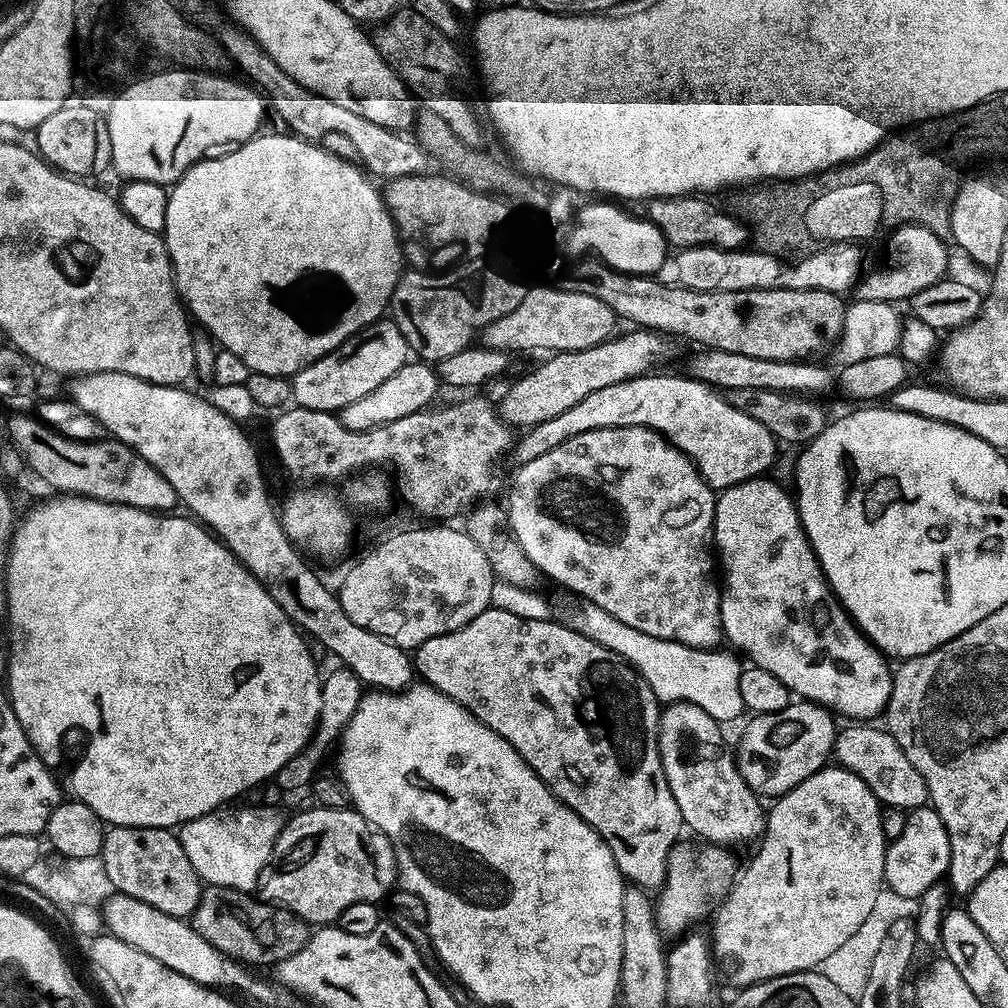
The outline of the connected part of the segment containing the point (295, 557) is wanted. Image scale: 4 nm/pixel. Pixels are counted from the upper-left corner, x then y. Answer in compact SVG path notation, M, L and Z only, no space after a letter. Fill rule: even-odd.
M92 372L88 376L77 376L71 381L70 399L86 414L98 418L102 422L105 433L111 439L130 446L154 470L162 474L174 486L176 499L181 505L189 508L187 511L201 525L207 526L228 549L234 553L241 564L248 569L250 575L265 588L283 608L288 619L307 634L313 641L317 640L324 648L329 648L337 656L341 665L347 666L360 679L361 685L372 690L399 692L407 688L414 680L414 664L409 653L392 644L385 637L372 633L355 625L347 617L346 611L340 605L339 595L334 594L308 569L309 561L298 551L295 544L288 541L284 527L280 524L277 505L272 505L268 497L268 488L264 485L264 472L260 469L260 456L254 445L248 441L248 436L223 412L215 408L208 400L187 392L187 387L174 384L155 384L142 378L134 378L130 374L117 372Z

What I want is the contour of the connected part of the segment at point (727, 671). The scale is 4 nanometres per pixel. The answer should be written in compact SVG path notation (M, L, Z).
M585 603L583 607L574 621L576 631L621 656L646 681L657 700L665 705L690 702L694 706L702 706L702 710L721 724L745 713L739 689L744 666L735 653L724 652L722 648L691 648L673 640L654 638L650 634L642 634L642 630L634 630L634 626L626 626L626 622L618 622L614 614L606 614L606 610L598 606Z

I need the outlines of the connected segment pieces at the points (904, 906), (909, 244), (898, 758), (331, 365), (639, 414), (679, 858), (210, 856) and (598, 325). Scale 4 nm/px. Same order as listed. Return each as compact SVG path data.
M887 888L881 889L878 897L874 900L869 917L846 940L845 945L838 946L833 954L822 960L818 971L824 977L829 978L830 982L834 982L838 986L838 990L843 990L853 999L858 1000L863 994L876 952L880 949L880 945L882 945L890 926L896 919L915 917L918 911L919 901L917 899L902 898L900 894L896 894L894 891Z
M907 222L899 225L900 229L888 240L888 248L894 260L892 268L884 268L881 272L872 272L868 277L855 285L854 292L861 300L886 300L889 302L911 301L922 290L934 286L945 279L948 272L948 248L940 241L940 232L931 232L921 224Z
M872 724L846 726L848 727L841 727L837 731L833 744L833 757L839 767L858 774L885 807L911 810L925 807L929 803L925 779L914 769L914 764L906 757L890 732L874 728L876 726Z
M378 319L354 333L349 340L343 340L339 348L318 358L291 377L292 400L302 408L339 413L341 408L350 406L350 402L358 402L358 398L382 386L390 374L398 374L398 370L402 370L402 366L409 360L408 343L406 338L402 338L402 330L398 330L395 320Z
M645 374L642 376L635 376L633 380L627 380L626 382L614 382L614 386L605 386L603 390L594 390L594 394L589 394L588 397L582 398L582 402L578 402L575 406L570 406L570 410L564 411L563 414L558 414L558 418L550 418L550 422L542 422L536 424L533 428L527 429L523 433L524 436L515 441L514 453L516 452L517 461L520 464L530 462L534 458L542 458L542 454L550 454L550 450L554 450L554 446L562 446L562 442L566 442L570 438L574 438L578 434L586 434L590 430L602 430L603 428L651 428L653 432L660 433L665 440L669 440L674 447L679 449L680 452L685 452L687 456L695 464L696 469L700 471L700 475L714 490L723 490L729 488L732 485L741 484L743 481L753 479L762 472L768 469L774 462L776 456L776 447L778 442L766 426L762 425L762 422L758 422L752 415L746 414L742 410L738 410L712 385L707 384L705 380L698 380L691 374L685 374L685 376L652 376L656 374Z
M677 842L668 855L668 869L664 884L658 890L654 900L656 925L665 937L679 937L687 933L692 923L699 916L704 916L713 911L714 906L719 905L732 889L738 876L736 868L736 856L731 847L700 842L696 844L684 844Z
M236 808L233 812L228 811L217 810L207 816L199 816L179 825L180 845L182 850L186 850L186 858L190 858L190 866L194 866L194 870L205 885L222 886L251 893L260 883L262 870L272 857L276 839L280 837L286 820L285 817L280 817L280 812L276 808Z
M547 286L529 287L522 302L507 316L499 316L483 329L483 347L499 352L532 352L535 348L552 348L553 353L573 352L593 348L613 335L614 313L606 302L590 298L590 294L567 292L561 288Z

